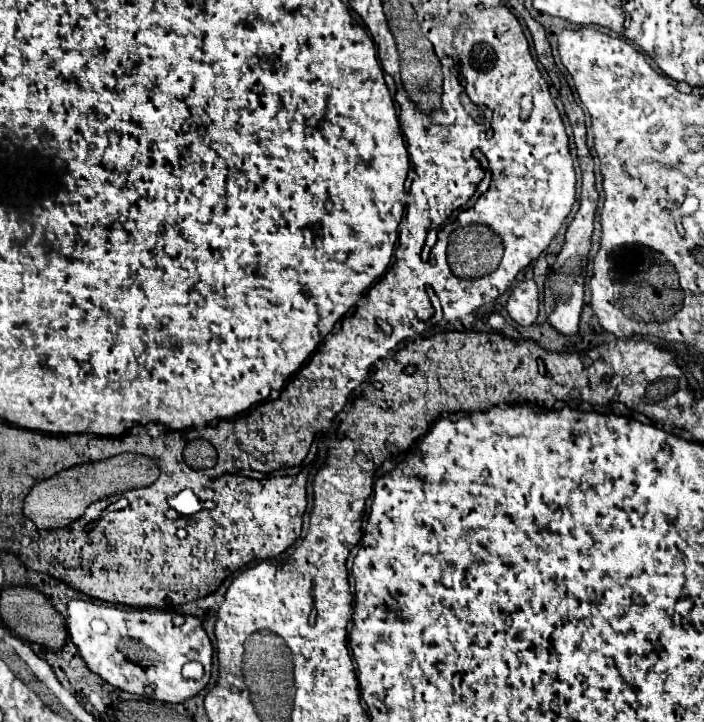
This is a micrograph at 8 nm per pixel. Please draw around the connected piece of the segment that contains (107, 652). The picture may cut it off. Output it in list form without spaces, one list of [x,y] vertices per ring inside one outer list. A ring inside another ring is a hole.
[[[76,598],[68,602],[66,628],[88,668],[124,692],[178,704],[198,694],[208,684],[212,644],[202,622],[194,616],[186,616],[182,626],[174,626],[172,614],[167,610],[122,608],[112,604],[96,606],[94,602]],[[192,660],[204,666],[204,676],[188,682],[182,678],[182,664]]]

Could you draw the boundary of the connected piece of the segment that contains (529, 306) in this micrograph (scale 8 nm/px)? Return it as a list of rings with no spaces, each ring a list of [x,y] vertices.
[[[526,280],[514,286],[508,298],[508,314],[520,326],[530,326],[538,316],[538,288],[534,280]]]

